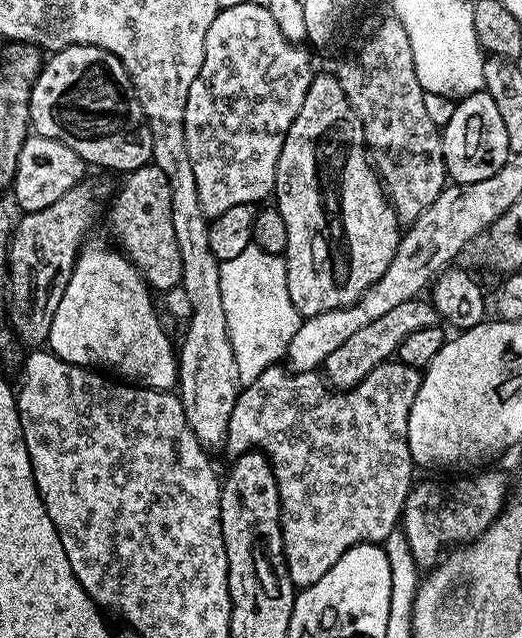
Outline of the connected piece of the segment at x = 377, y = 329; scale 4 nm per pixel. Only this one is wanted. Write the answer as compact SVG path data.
M419 296L412 300L404 300L404 304L396 304L392 312L372 320L372 324L364 324L360 332L354 333L349 340L344 340L344 344L340 344L340 348L336 348L336 352L332 352L332 356L326 358L325 381L339 391L358 386L364 380L364 376L372 372L372 368L376 368L381 362L391 361L397 355L400 340L404 340L404 336L410 336L420 328L439 325L439 322L434 303L425 297Z

